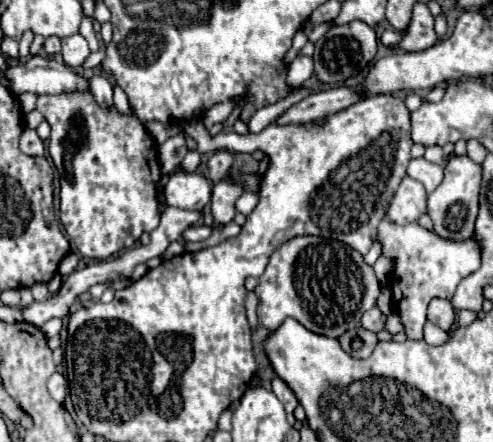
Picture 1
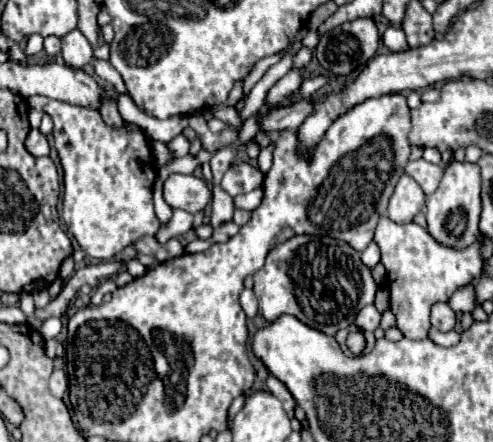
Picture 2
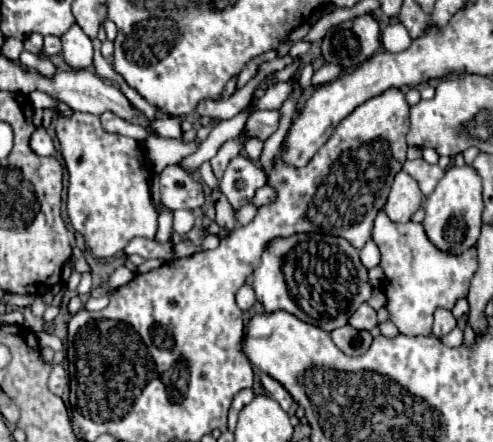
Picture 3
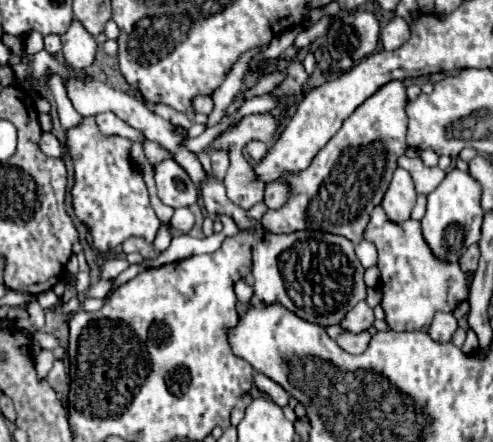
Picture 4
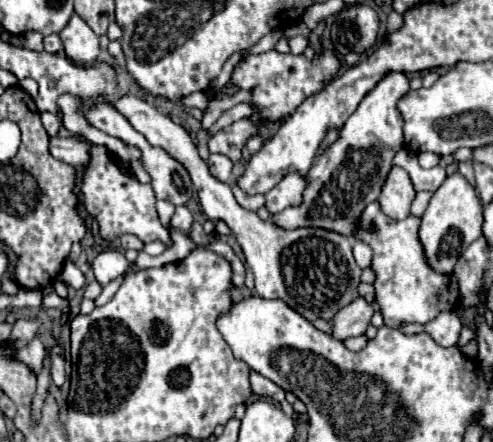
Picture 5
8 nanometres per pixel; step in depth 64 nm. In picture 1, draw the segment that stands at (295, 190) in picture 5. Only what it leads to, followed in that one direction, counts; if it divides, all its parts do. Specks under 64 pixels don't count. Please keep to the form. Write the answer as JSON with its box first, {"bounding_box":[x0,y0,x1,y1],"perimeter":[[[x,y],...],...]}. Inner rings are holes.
{"bounding_box":[236,194,258,216],"perimeter":[[[242,194],[236,202],[236,210],[248,216],[256,208],[256,204],[258,204],[258,194]]]}

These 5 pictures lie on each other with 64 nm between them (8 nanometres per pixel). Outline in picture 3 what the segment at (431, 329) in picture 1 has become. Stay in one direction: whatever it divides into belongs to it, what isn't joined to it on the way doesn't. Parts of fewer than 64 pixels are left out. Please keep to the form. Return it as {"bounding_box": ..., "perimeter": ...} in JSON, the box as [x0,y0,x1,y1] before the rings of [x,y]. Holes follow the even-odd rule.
{"bounding_box":[440,328,464,346],"perimeter":[[[454,328],[450,334],[442,336],[442,338],[440,338],[440,342],[442,342],[444,346],[460,346],[460,344],[464,342],[464,334],[462,334],[462,330],[460,330],[460,328]]]}

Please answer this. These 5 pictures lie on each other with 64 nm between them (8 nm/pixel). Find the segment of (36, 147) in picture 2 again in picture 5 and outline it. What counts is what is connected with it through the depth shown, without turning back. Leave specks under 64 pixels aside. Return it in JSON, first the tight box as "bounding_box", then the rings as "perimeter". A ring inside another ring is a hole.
{"bounding_box":[50,136,88,166],"perimeter":[[[52,136],[50,138],[50,154],[66,164],[80,166],[80,164],[84,164],[84,160],[88,160],[88,144],[76,140],[72,136],[70,138]]]}

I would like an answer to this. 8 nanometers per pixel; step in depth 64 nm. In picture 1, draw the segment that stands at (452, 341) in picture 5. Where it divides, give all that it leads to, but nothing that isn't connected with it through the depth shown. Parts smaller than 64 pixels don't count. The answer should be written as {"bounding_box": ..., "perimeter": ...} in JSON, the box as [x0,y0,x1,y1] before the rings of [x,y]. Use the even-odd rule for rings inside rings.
{"bounding_box":[428,298,456,330],"perimeter":[[[434,298],[428,304],[428,320],[434,322],[436,326],[440,326],[442,330],[450,330],[456,322],[456,314],[454,314],[454,308],[452,308],[450,300]]]}

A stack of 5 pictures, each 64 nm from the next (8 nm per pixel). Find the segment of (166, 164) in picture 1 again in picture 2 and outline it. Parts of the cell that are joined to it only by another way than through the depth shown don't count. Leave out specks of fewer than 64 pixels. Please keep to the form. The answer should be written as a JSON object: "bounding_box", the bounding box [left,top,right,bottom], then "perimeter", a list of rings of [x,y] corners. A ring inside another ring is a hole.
{"bounding_box":[168,134,190,158],"perimeter":[[[182,134],[176,136],[174,140],[170,140],[170,144],[168,144],[168,150],[170,150],[172,158],[182,158],[182,156],[186,156],[186,154],[188,154],[188,148],[190,148],[190,142],[188,142]]]}

